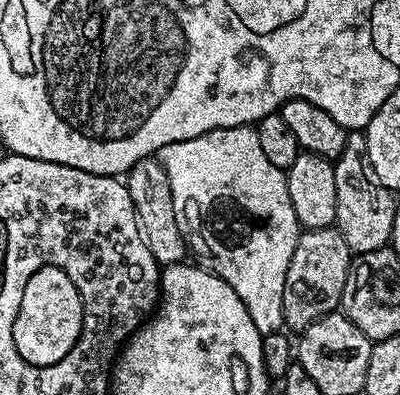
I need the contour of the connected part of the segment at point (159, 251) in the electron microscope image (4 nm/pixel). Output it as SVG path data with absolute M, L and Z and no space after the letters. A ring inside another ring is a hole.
M155 158L138 160L125 173L125 183L129 198L133 198L135 217L139 219L139 229L145 238L145 246L149 246L149 254L153 254L153 258L161 266L184 263L188 259L189 249L181 234L181 226L177 226L173 190L169 190L169 174L165 174L163 165Z

